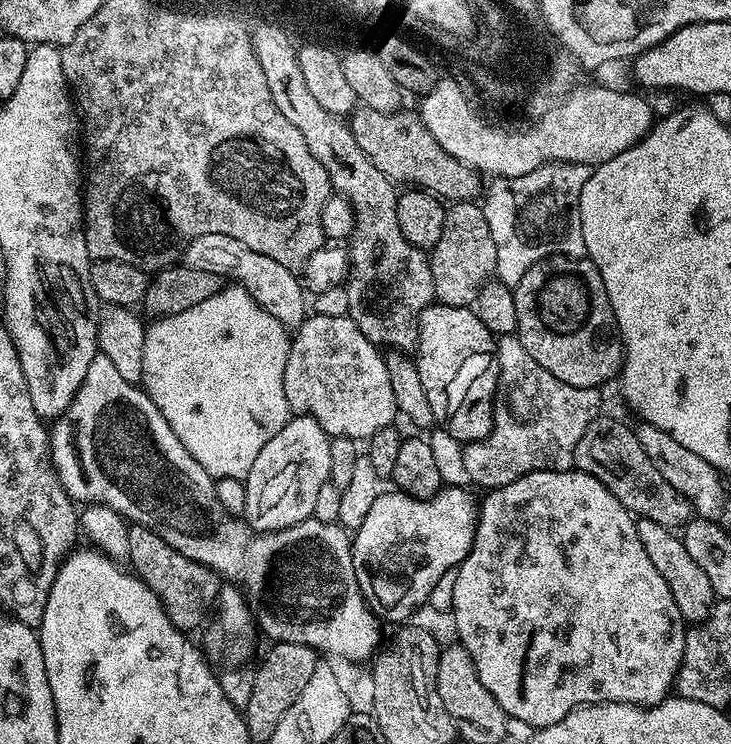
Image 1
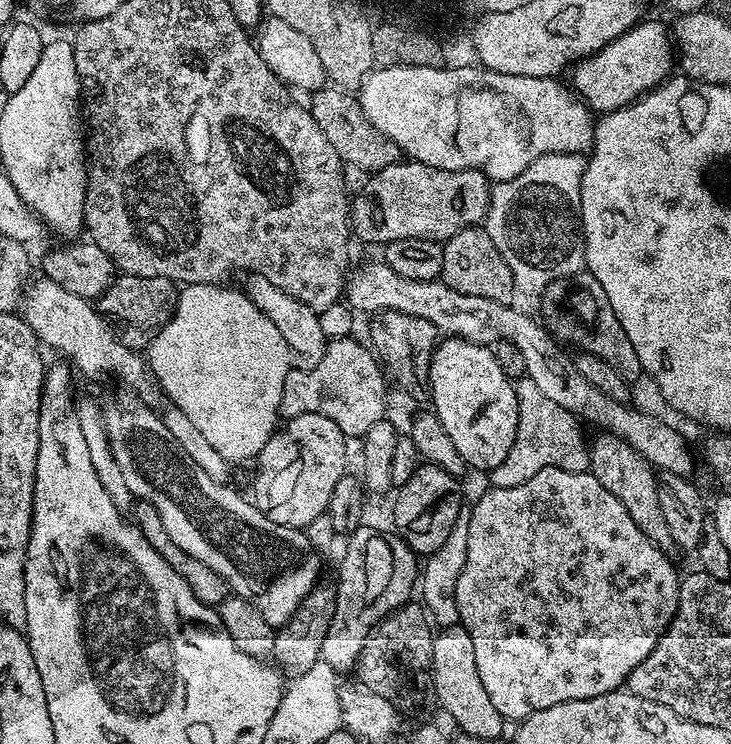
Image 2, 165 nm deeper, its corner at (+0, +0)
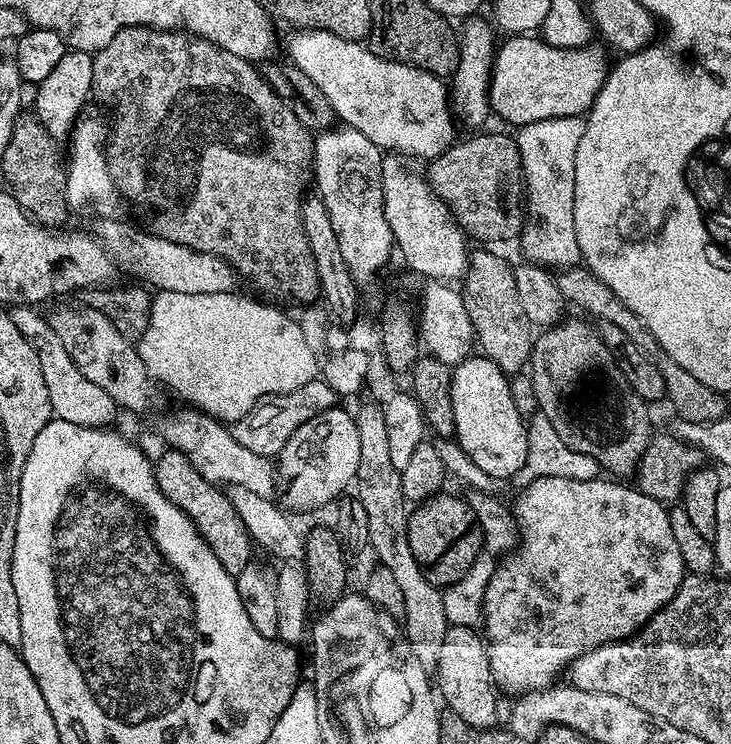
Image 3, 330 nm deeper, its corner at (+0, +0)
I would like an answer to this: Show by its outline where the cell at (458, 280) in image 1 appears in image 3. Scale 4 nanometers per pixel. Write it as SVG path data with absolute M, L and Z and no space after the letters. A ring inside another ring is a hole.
M473 251L462 277L462 293L473 324L478 348L506 374L520 374L529 367L534 343L534 325L526 318L518 289L514 287L514 268L496 252Z

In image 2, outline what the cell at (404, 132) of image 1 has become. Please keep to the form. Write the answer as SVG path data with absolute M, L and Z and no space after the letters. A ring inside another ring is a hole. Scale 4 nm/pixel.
M325 86L311 93L310 100L310 111L314 122L318 122L318 130L326 134L330 146L338 150L341 160L349 169L361 168L364 174L371 174L401 160L402 153L398 145L372 125L370 118L366 118L359 99L351 91Z

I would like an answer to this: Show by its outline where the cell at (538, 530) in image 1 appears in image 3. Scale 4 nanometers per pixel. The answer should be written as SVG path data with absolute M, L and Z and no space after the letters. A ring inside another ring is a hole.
M540 478L534 482L527 484L524 489L519 493L520 497L516 500L516 508L514 504L514 519L518 529L518 543L514 551L497 567L493 577L490 578L489 585L486 586L484 602L483 602L483 617L482 617L482 632L486 637L486 643L488 645L488 657L490 658L490 666L492 667L492 675L504 680L508 683L508 688L515 694L527 694L530 692L539 692L545 688L551 688L557 683L556 675L563 673L571 664L574 663L583 652L589 652L592 648L597 648L603 644L609 644L615 640L627 640L636 635L639 632L641 626L650 619L659 608L664 608L674 598L674 594L679 590L680 583L684 580L686 575L686 569L682 562L682 553L678 551L678 542L674 542L674 530L672 529L672 523L668 517L669 509L665 507L661 501L650 498L646 494L642 494L640 489L635 486L629 486L627 483L617 482L612 478L597 478L595 480L571 480L570 478Z

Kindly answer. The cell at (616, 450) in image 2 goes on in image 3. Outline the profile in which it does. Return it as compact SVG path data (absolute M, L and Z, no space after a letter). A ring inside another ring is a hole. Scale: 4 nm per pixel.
M568 319L543 329L532 345L530 375L540 412L550 418L550 426L558 430L558 438L566 446L594 458L613 477L631 477L654 435L654 427L647 417L648 405L616 365L613 349L600 337L599 331L591 328L587 319Z

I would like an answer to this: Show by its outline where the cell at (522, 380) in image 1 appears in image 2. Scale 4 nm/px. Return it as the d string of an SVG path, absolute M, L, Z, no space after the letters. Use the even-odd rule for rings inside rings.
M521 378L515 381L518 398L518 434L514 434L514 446L510 446L510 454L506 454L506 462L502 466L491 469L487 473L488 484L493 488L506 486L522 486L522 482L530 482L538 470L561 468L571 472L587 472L589 445L584 444L584 432L581 421L567 412L558 402L546 398L542 390L533 380Z

